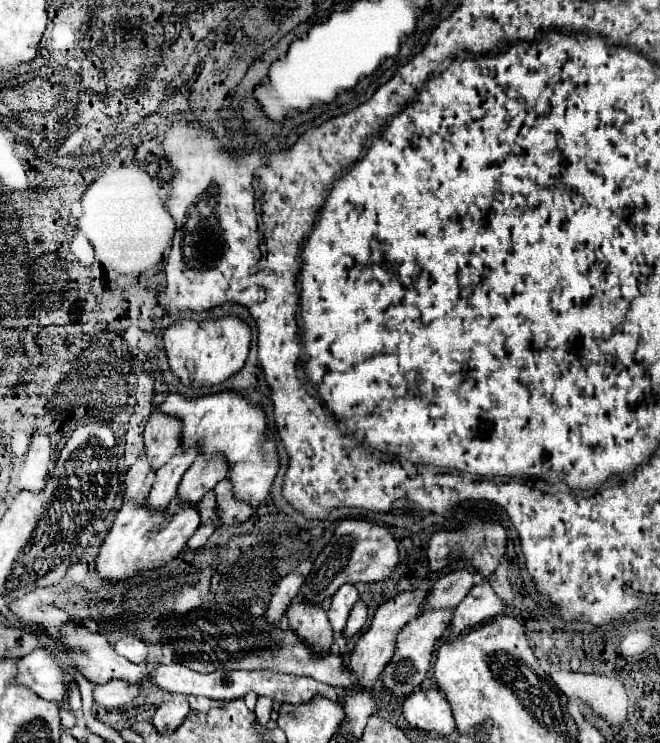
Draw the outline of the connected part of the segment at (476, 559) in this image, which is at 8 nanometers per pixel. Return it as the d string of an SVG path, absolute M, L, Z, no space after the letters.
M472 520L464 530L458 532L436 532L430 540L428 546L428 560L430 560L430 570L440 572L444 570L446 558L448 560L470 560L472 568L482 574L482 578L488 578L494 574L498 568L502 556L506 552L506 532L498 522L482 522L482 520Z

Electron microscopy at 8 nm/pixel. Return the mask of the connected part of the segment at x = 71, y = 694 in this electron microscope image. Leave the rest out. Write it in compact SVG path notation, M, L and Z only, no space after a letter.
M68 682L68 704L70 704L72 710L80 710L82 708L80 692L78 692L78 686L74 682Z

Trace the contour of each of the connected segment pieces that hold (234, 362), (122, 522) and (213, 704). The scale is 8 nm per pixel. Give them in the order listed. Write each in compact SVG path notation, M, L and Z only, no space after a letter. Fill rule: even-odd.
M236 316L204 322L178 320L168 330L164 330L162 340L170 370L178 376L180 384L192 388L218 386L244 366L250 350L250 328Z
M178 498L172 500L168 510L164 512L150 512L146 506L134 506L134 504L124 504L120 512L116 514L116 520L104 538L104 544L100 546L96 558L94 558L94 568L98 572L98 578L106 586L114 586L118 582L124 582L132 576L138 576L140 572L148 570L158 570L170 560L174 560L188 538L196 532L200 526L200 516L196 506L190 504L180 504Z
M190 696L190 708L192 710L210 710L210 708L218 708L218 706L224 706L226 702L224 700L210 700L210 698L196 698L196 696Z

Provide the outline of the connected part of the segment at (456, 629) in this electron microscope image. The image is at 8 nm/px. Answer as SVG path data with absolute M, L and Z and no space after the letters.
M480 582L454 608L450 628L458 636L468 628L478 626L478 624L498 616L502 610L504 610L504 602L496 596L490 582Z

